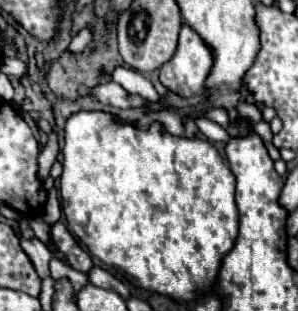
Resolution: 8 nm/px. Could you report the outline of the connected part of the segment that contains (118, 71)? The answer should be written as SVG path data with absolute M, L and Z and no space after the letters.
M118 66L112 73L112 79L131 94L139 94L149 102L159 101L159 95L153 84L139 72Z

